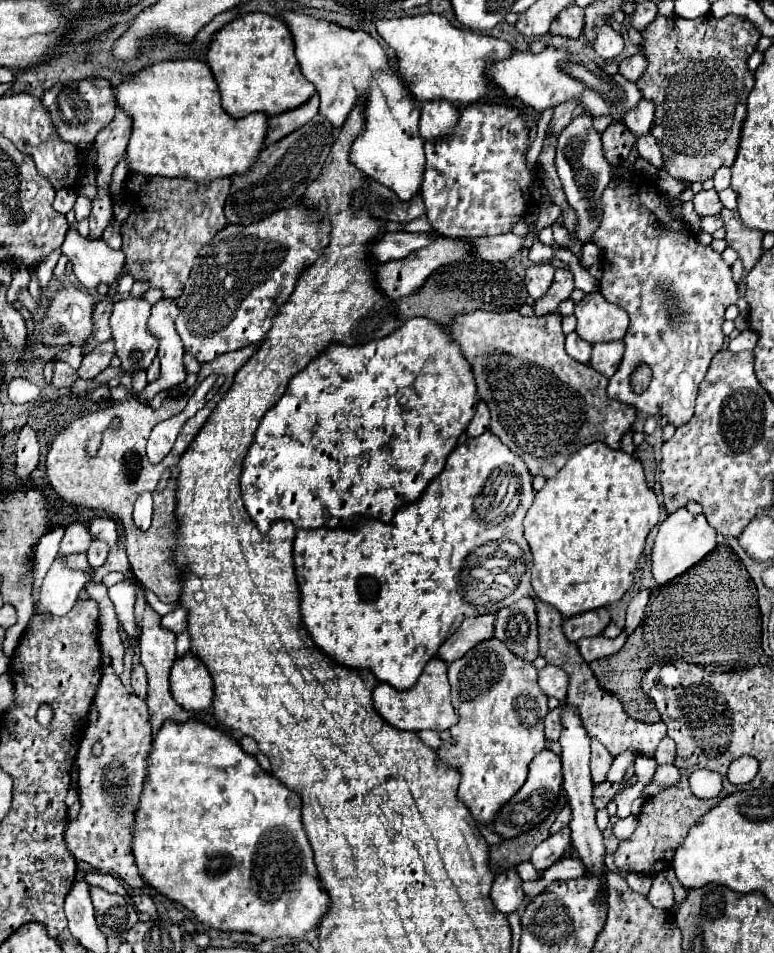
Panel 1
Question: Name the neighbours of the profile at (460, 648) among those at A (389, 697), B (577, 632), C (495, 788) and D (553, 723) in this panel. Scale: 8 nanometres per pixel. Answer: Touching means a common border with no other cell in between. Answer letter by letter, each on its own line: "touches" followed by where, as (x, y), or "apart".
A: touches (442, 659)
B: apart
C: touches (470, 649)
D: apart

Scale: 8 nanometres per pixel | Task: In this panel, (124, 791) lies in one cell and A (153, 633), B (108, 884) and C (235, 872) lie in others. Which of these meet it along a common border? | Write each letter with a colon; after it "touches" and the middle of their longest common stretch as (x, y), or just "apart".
A: touches (149, 717)
B: touches (114, 876)
C: touches (135, 815)

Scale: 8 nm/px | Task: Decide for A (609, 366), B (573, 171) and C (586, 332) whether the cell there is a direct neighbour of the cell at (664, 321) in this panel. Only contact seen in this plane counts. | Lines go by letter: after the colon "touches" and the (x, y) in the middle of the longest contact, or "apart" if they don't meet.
A: touches (620, 362)
B: touches (601, 210)
C: touches (620, 307)

